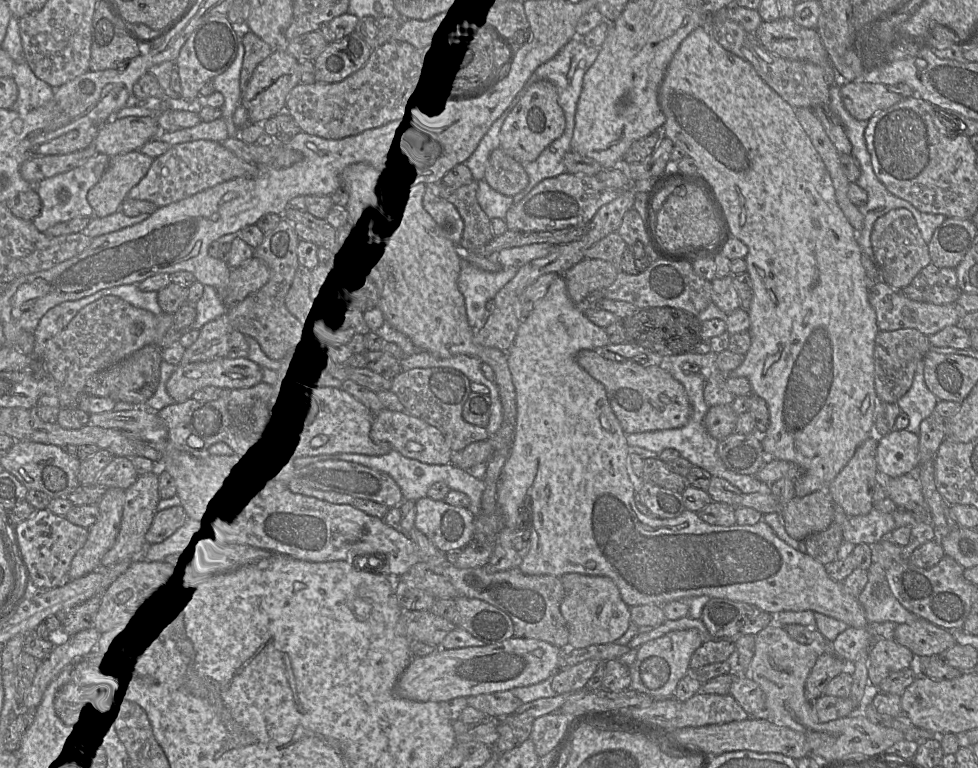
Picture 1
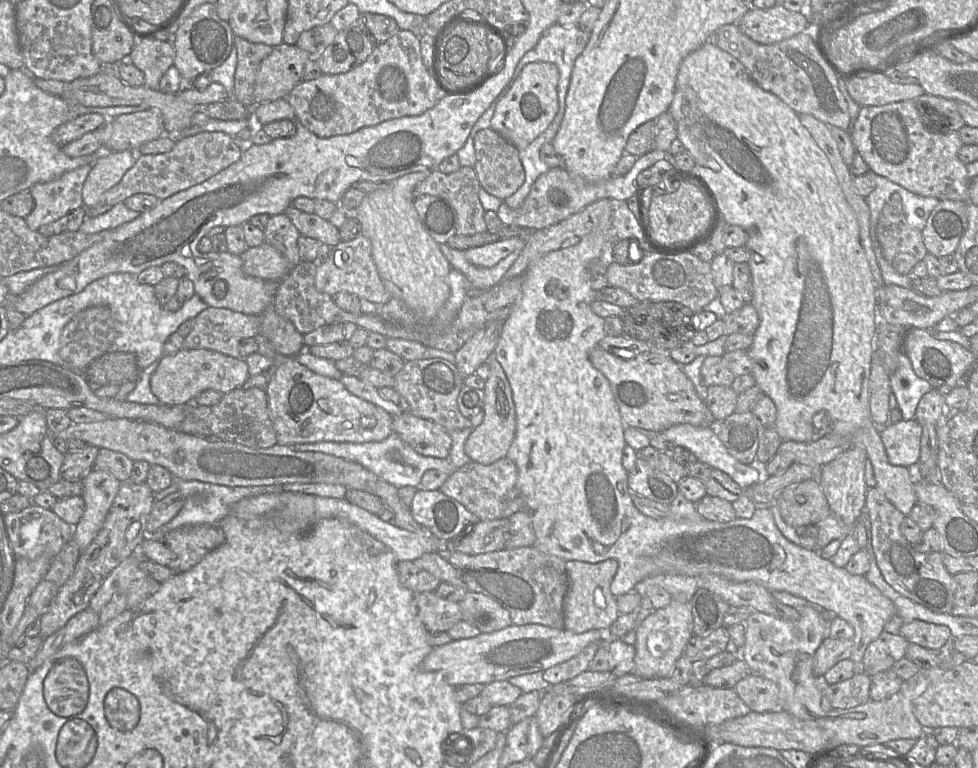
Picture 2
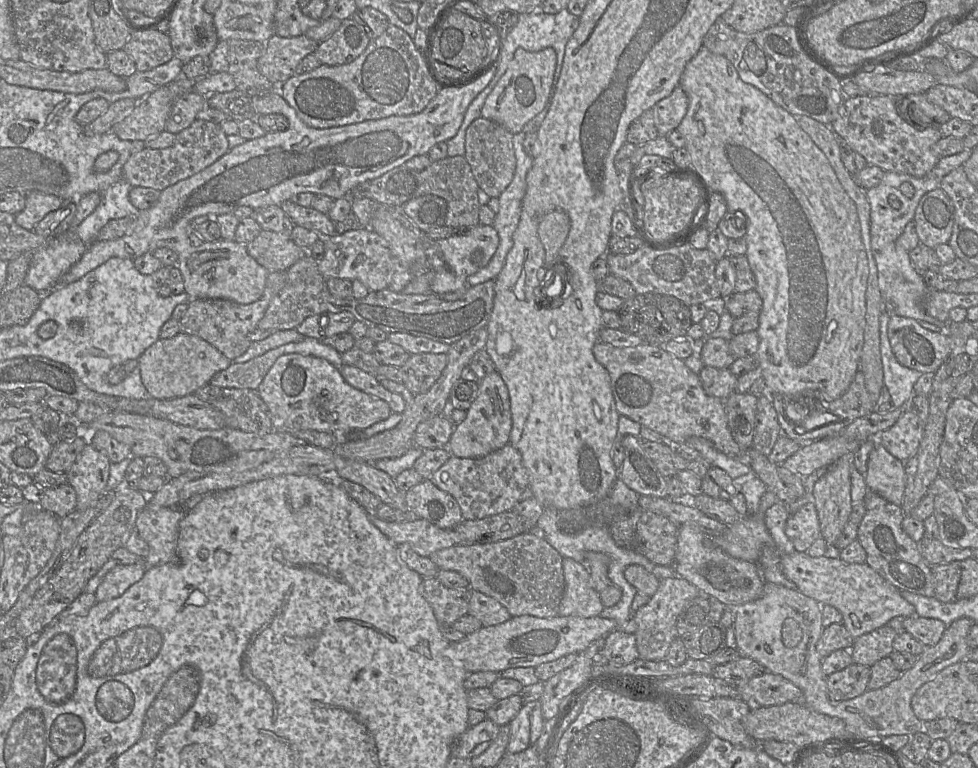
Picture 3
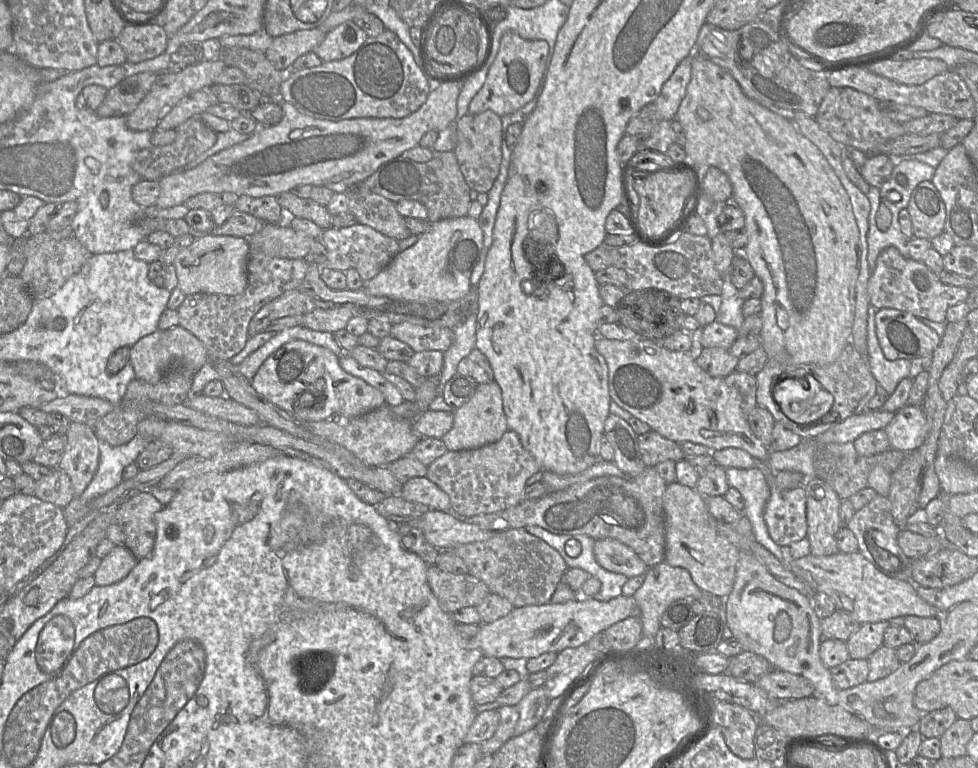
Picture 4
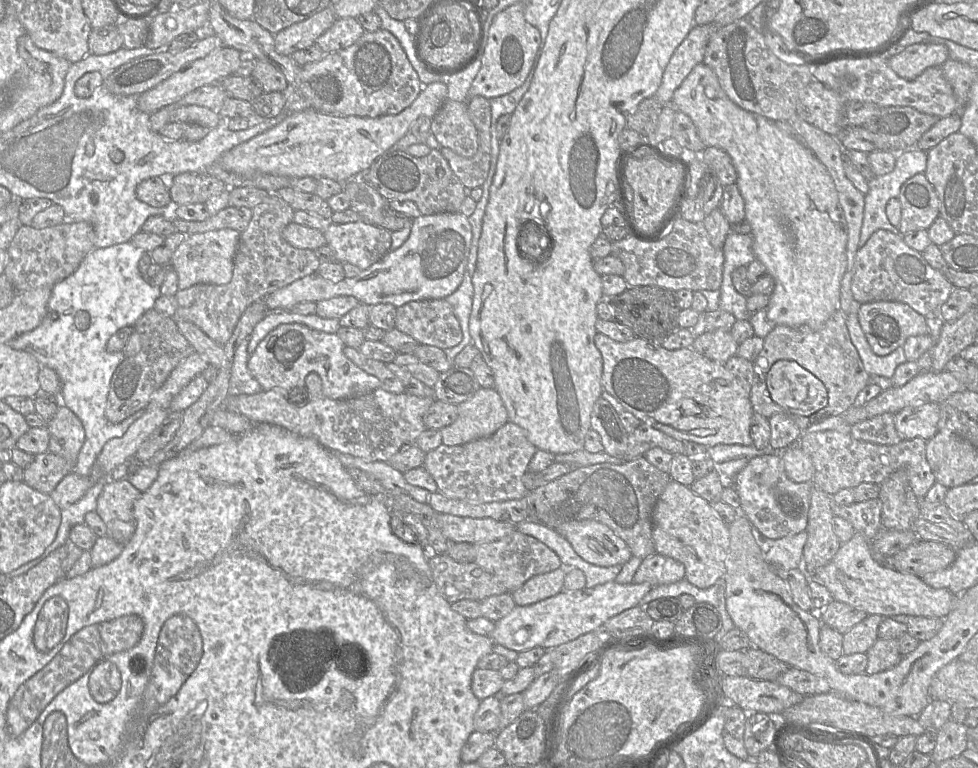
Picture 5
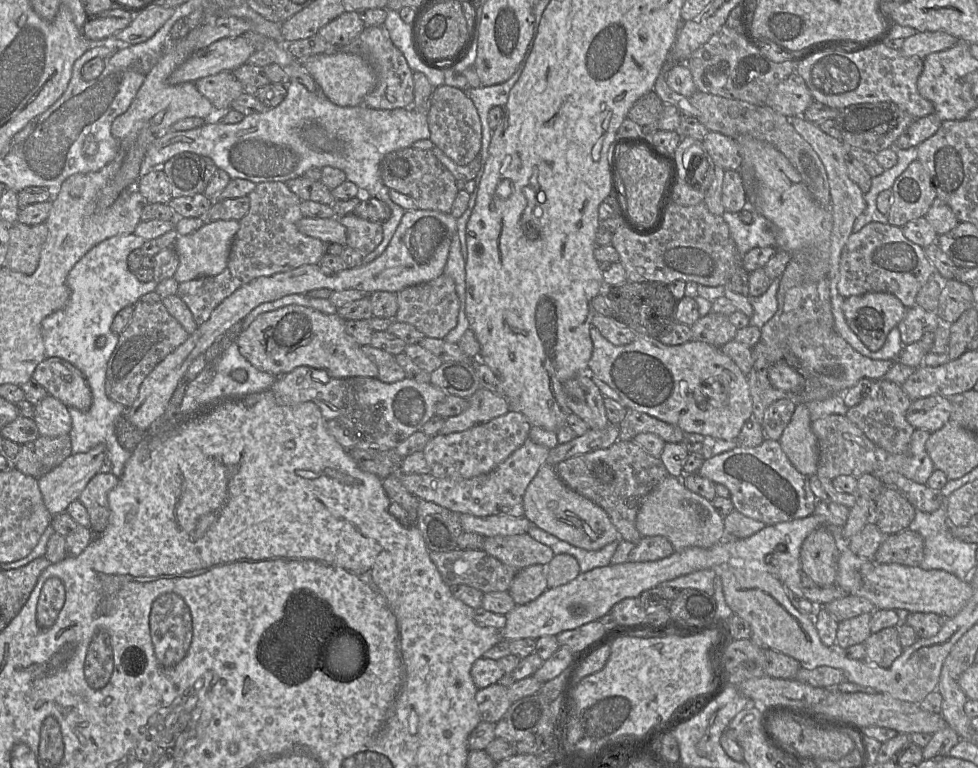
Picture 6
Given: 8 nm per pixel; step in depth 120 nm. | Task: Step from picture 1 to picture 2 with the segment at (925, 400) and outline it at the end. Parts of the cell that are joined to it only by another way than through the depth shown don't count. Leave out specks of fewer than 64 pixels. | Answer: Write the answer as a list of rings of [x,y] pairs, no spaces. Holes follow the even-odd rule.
[[[903,352],[899,355],[897,370],[889,376],[889,382],[903,420],[916,419],[920,399],[933,388],[926,380],[916,375],[910,359]]]

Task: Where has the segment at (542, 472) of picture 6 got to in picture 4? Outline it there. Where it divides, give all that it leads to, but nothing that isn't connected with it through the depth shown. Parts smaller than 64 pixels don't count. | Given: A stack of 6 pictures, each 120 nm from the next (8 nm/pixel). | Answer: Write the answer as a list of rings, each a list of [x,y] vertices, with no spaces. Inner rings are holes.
[[[615,539],[595,540],[594,555],[601,567],[627,578],[646,574],[649,568],[630,547]]]

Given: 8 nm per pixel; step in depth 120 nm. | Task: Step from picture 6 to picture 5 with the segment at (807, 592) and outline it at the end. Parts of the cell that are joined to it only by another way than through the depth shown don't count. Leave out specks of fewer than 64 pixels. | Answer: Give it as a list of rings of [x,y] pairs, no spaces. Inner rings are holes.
[[[806,530],[780,539],[763,539],[765,561],[772,567],[784,569],[801,569],[802,555],[807,540]],[[614,580],[593,588],[563,590],[535,604],[515,605],[508,615],[495,622],[495,628],[489,636],[494,644],[518,653],[537,646],[550,650],[585,633],[595,631],[611,617],[639,605],[652,588],[647,582],[620,584]]]

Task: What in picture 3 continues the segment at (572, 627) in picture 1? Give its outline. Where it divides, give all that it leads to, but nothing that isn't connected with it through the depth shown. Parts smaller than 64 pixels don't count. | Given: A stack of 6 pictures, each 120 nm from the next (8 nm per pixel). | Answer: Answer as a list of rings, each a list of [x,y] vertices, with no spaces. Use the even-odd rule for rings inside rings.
[[[571,558],[562,560],[565,589],[559,605],[560,616],[590,618],[599,616],[604,609],[599,593],[590,587],[589,571]]]

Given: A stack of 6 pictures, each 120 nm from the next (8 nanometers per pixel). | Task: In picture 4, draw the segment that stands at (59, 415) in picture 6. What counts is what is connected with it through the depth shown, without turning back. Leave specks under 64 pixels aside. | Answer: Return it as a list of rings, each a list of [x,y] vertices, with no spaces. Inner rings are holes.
[[[71,422],[58,468],[70,478],[75,497],[81,496],[97,472],[100,459],[98,438],[90,424]]]

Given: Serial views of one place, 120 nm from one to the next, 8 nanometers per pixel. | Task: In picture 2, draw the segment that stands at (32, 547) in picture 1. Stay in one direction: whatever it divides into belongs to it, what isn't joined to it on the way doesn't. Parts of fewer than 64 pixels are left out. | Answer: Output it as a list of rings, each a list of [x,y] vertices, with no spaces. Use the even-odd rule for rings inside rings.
[[[30,505],[19,512],[4,514],[4,525],[15,557],[35,559],[48,556],[53,559],[64,545],[73,539],[75,526],[67,524],[52,510]]]

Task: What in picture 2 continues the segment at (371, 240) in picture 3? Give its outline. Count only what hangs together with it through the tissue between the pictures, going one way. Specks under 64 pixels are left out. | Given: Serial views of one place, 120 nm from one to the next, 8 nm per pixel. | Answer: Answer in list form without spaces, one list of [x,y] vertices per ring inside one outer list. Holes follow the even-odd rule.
[[[360,235],[349,241],[340,241],[330,246],[330,253],[325,262],[317,266],[315,276],[316,289],[329,296],[345,291],[364,298],[373,303],[385,304],[392,298],[387,291],[372,257],[371,241],[367,236]]]

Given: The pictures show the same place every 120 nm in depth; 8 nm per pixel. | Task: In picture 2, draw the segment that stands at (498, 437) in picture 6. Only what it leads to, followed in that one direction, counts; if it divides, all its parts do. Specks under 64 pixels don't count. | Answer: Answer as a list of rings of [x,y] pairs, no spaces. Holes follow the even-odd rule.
[[[508,457],[492,464],[470,462],[448,475],[440,492],[452,497],[467,508],[479,521],[491,521],[501,517],[503,501],[517,496],[518,469]]]

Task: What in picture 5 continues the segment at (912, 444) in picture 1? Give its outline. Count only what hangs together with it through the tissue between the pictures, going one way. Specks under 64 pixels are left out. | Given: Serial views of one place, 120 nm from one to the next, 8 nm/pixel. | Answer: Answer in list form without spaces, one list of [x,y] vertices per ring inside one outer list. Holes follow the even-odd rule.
[[[920,403],[905,407],[895,415],[895,429],[902,440],[931,439],[938,432],[940,404]]]

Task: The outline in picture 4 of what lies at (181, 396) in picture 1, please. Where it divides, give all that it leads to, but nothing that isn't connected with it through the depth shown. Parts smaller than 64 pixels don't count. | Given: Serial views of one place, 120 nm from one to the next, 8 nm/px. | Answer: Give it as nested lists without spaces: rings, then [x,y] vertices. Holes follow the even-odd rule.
[[[181,325],[168,330],[157,329],[144,336],[131,347],[130,359],[136,378],[150,384],[158,383],[174,366],[178,365],[195,373],[210,362],[203,342]]]

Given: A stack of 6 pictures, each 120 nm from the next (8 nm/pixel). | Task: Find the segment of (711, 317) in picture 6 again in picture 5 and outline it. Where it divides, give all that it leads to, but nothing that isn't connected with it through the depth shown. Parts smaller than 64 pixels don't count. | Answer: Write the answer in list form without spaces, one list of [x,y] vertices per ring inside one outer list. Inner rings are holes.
[[[720,328],[695,337],[692,348],[712,361],[725,364],[732,356],[737,355],[738,345],[731,330]]]

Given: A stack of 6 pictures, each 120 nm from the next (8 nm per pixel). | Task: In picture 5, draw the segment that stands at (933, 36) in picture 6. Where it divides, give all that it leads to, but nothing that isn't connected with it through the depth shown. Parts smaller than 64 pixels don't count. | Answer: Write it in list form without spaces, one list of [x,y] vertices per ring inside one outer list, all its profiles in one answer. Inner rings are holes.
[[[917,43],[888,59],[889,67],[901,78],[913,80],[929,67],[940,67],[949,52],[943,44]]]

